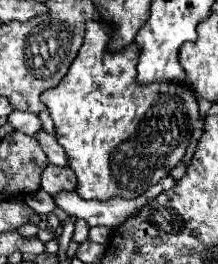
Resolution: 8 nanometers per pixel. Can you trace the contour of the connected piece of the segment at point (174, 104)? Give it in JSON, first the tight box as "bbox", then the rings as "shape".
{"bbox":[40,20,202,200],"shape":[[[90,20],[86,40],[68,74],[54,90],[50,88],[40,96],[54,120],[56,140],[68,156],[68,166],[78,178],[76,194],[86,200],[142,196],[146,188],[162,180],[182,160],[190,134],[202,120],[198,100],[186,86],[136,84],[136,44],[120,52],[108,52],[108,40],[110,26]]]}

